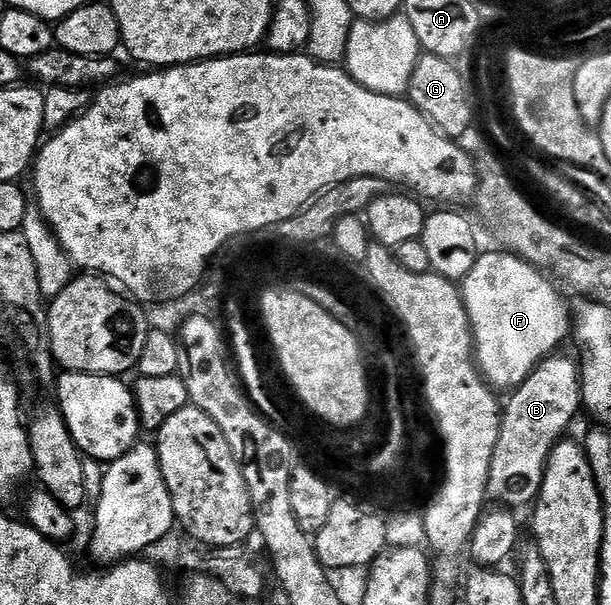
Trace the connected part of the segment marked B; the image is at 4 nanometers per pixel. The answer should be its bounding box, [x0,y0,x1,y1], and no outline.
[488,355,581,511]

